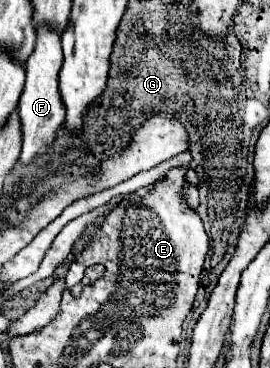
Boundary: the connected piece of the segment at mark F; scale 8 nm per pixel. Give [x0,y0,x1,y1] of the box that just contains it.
[18,24,66,164]

